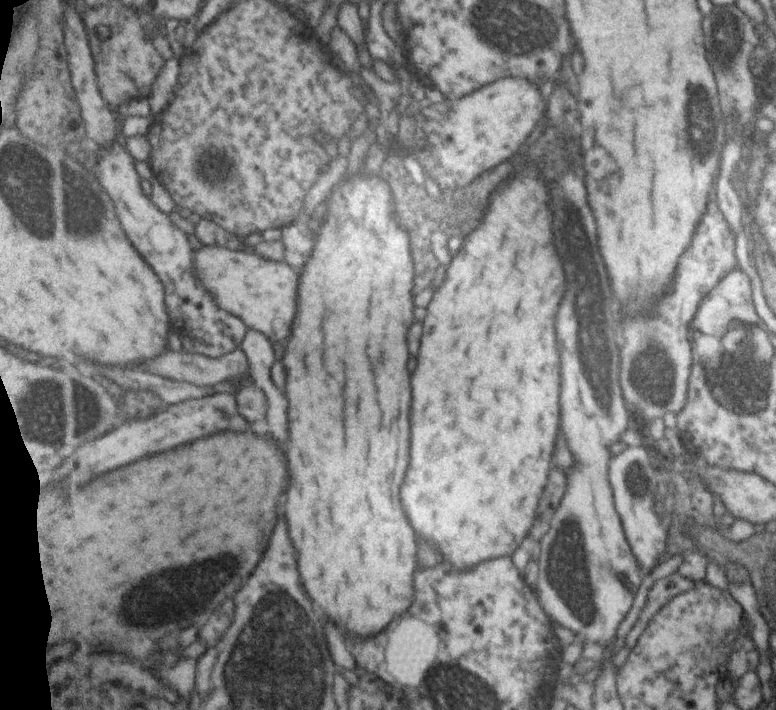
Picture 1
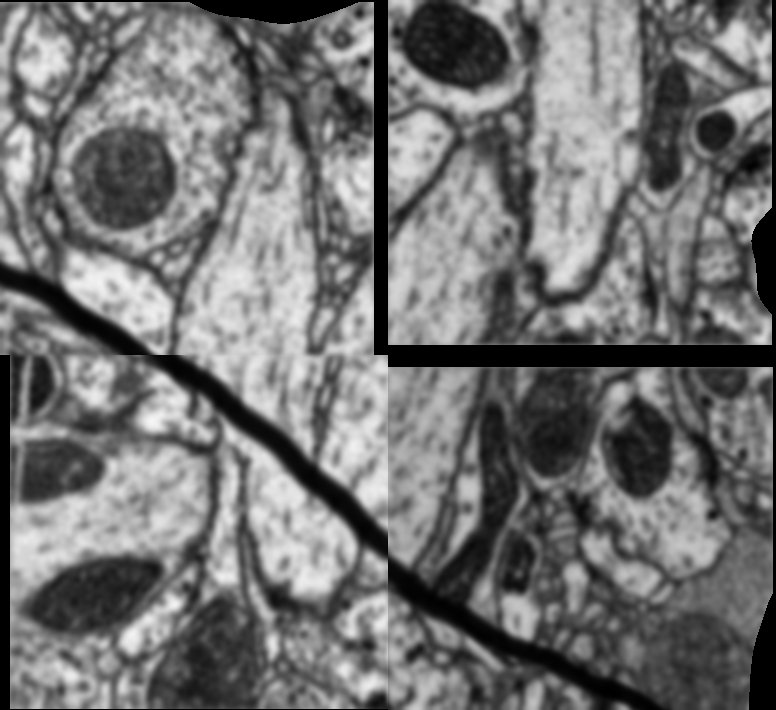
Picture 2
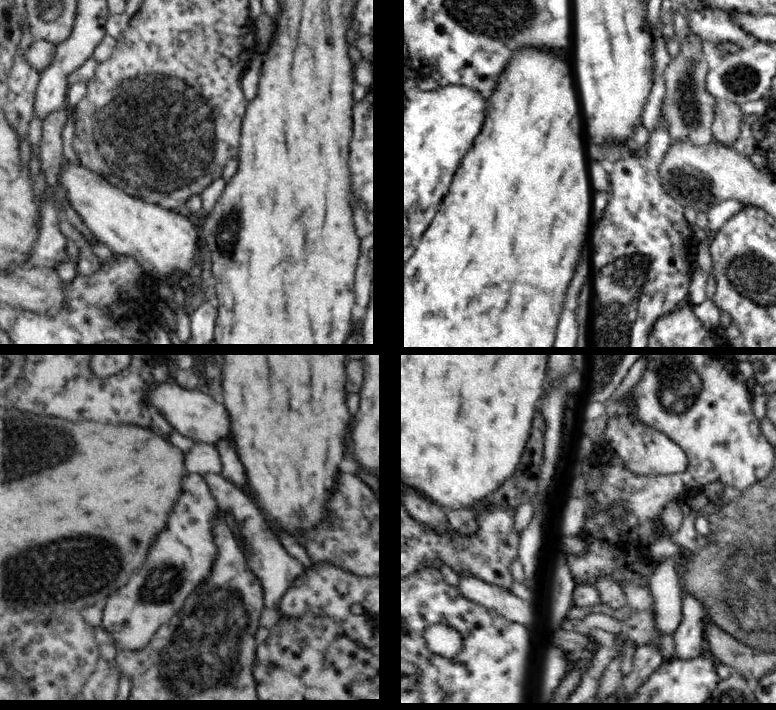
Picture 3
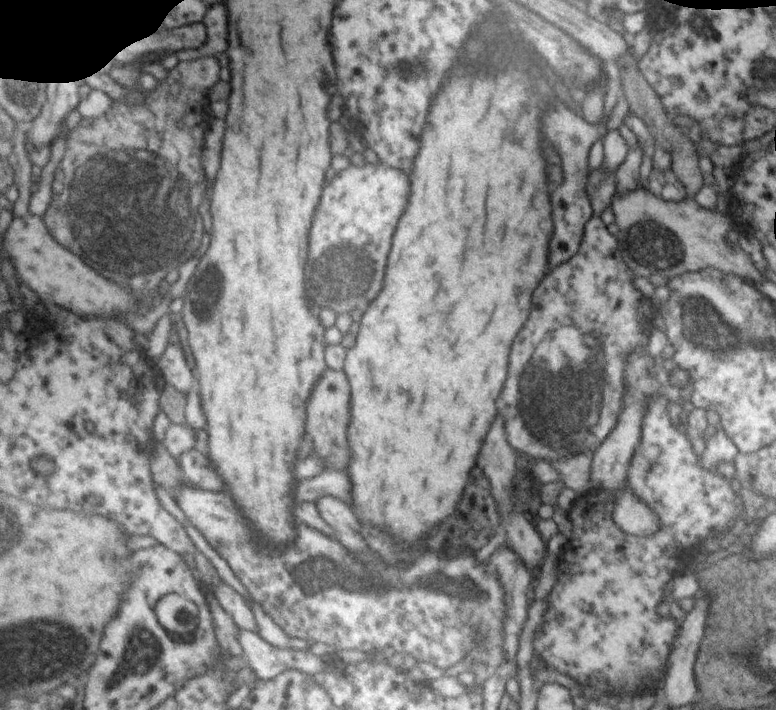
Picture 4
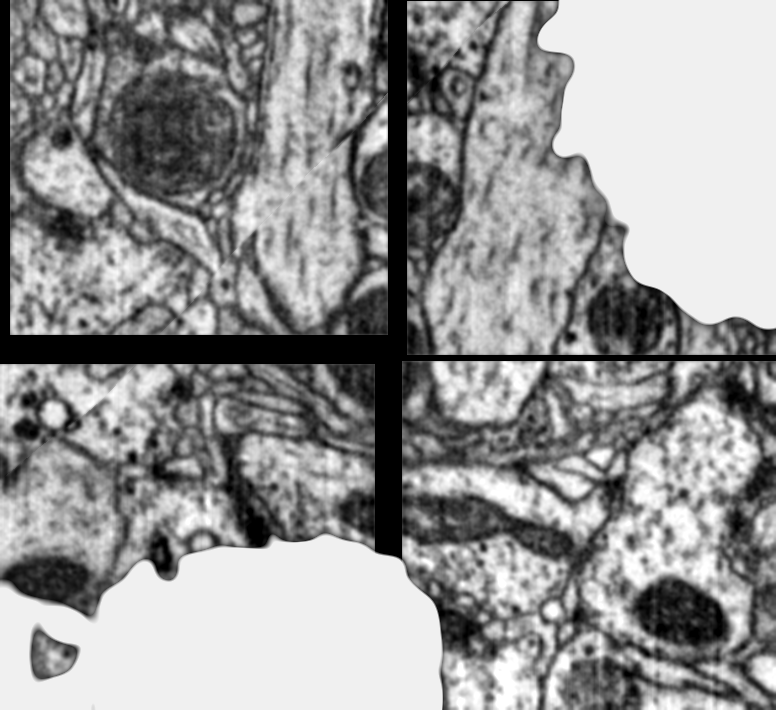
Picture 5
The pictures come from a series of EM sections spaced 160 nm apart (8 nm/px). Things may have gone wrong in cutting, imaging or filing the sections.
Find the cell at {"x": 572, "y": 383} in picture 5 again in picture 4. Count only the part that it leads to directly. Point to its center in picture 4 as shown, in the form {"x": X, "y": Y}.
{"x": 576, "y": 472}

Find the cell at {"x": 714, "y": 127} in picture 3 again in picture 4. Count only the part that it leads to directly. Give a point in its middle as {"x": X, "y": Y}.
{"x": 643, "y": 102}

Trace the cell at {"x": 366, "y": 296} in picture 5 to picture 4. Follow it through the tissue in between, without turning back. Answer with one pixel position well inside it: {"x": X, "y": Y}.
{"x": 329, "y": 419}

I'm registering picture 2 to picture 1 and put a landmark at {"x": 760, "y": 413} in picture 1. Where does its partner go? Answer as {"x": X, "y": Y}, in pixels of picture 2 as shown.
{"x": 650, "y": 490}

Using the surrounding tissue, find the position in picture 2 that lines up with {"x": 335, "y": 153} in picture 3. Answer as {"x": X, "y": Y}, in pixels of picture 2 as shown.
{"x": 305, "y": 202}

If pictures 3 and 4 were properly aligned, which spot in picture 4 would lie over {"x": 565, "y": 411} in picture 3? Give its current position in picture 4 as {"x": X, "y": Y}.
{"x": 499, "y": 476}

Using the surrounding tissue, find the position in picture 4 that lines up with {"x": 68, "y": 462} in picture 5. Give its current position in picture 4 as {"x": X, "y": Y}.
{"x": 42, "y": 533}

